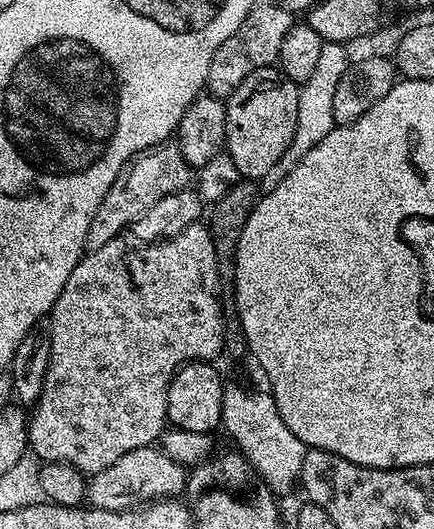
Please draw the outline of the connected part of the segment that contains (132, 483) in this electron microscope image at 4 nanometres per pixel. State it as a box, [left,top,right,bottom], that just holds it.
[87,447,187,509]

